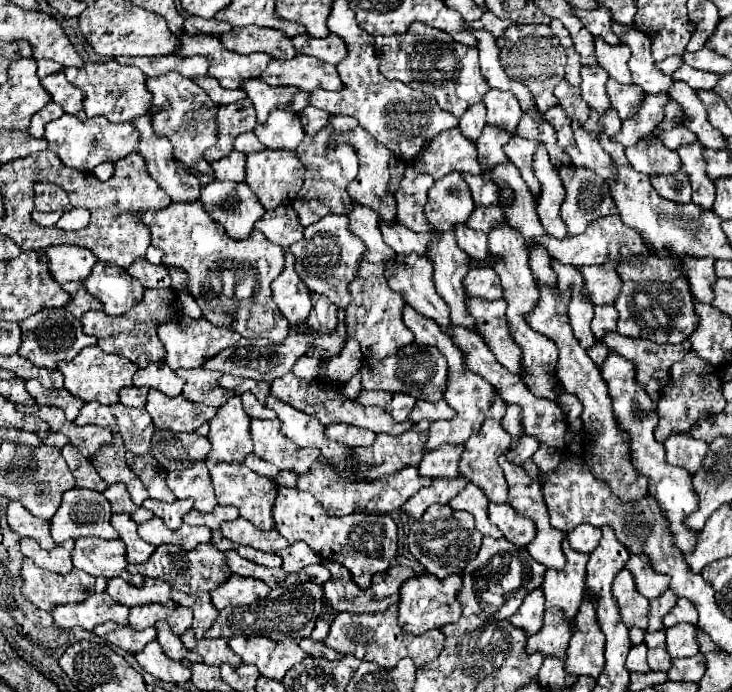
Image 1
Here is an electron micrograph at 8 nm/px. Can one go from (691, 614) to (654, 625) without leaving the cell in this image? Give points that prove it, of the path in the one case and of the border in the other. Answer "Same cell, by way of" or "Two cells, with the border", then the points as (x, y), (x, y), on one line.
Two cells, with the border (666, 629), (664, 628), (663, 619), (667, 616), (667, 613), (669, 613), (669, 611), (673, 608), (673, 605), (675, 605), (678, 598)

